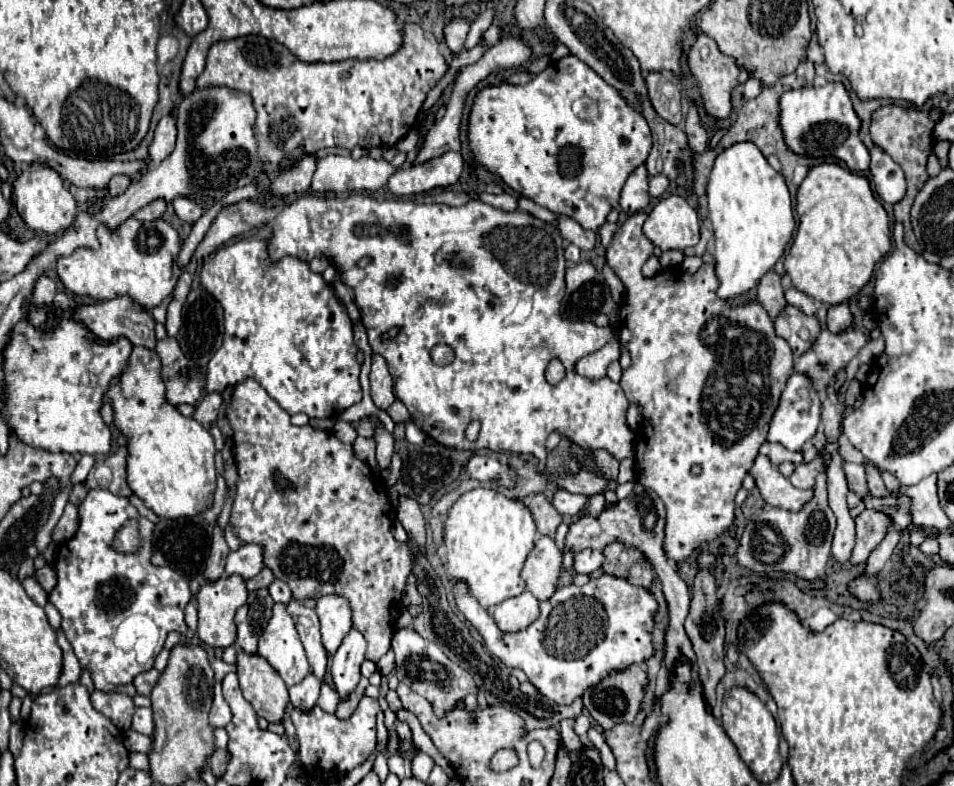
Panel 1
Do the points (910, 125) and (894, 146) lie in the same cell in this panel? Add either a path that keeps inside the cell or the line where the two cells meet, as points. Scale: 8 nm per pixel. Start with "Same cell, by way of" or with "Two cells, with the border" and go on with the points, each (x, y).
Same cell, by way of (901, 136)

